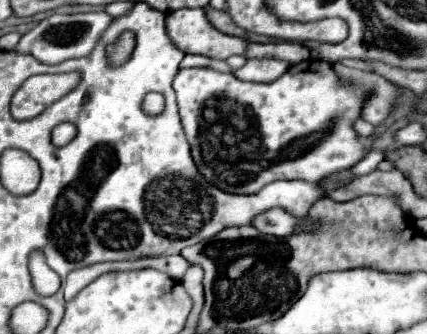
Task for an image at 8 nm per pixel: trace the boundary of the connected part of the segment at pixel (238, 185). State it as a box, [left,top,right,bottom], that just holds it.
[173,60,365,194]

